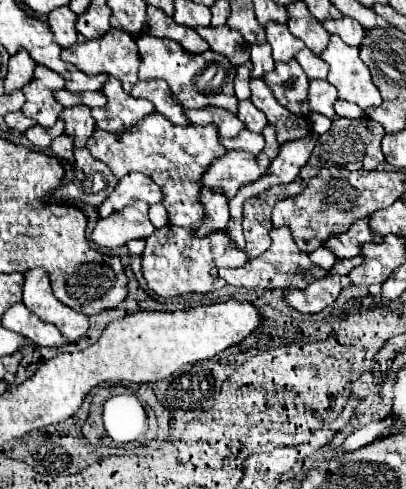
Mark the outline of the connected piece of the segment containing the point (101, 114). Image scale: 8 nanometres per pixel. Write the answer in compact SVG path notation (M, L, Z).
M108 77L108 81L102 87L102 93L106 95L108 103L104 107L92 109L92 117L96 119L96 125L102 131L124 133L146 113L154 111L154 105L150 101L134 99L122 89L122 83L114 77Z

